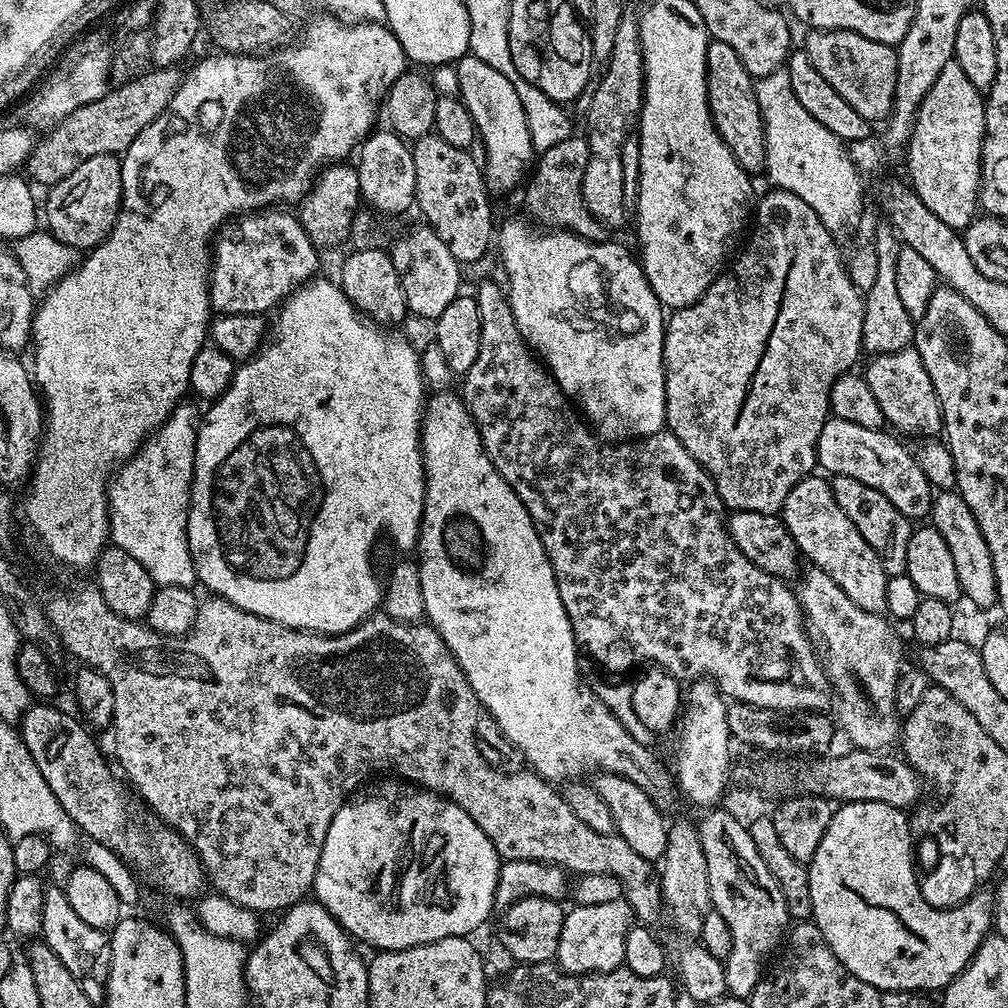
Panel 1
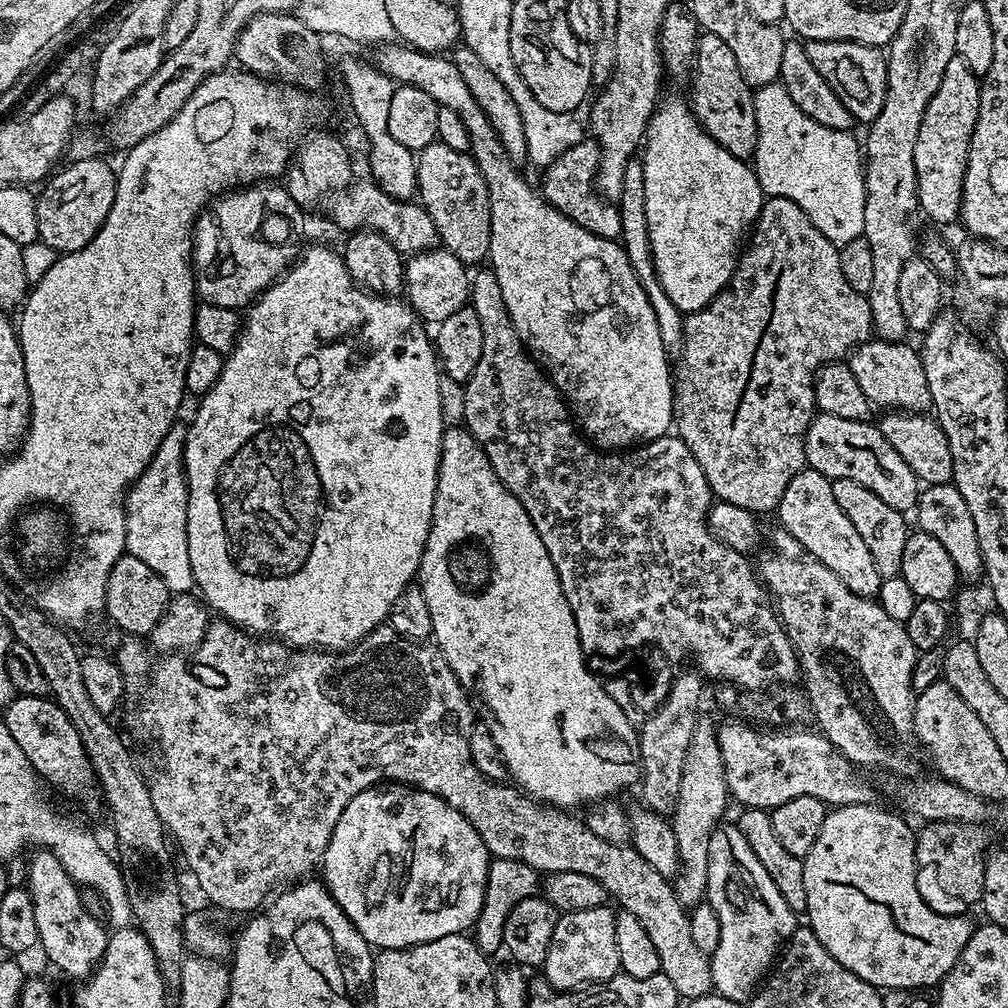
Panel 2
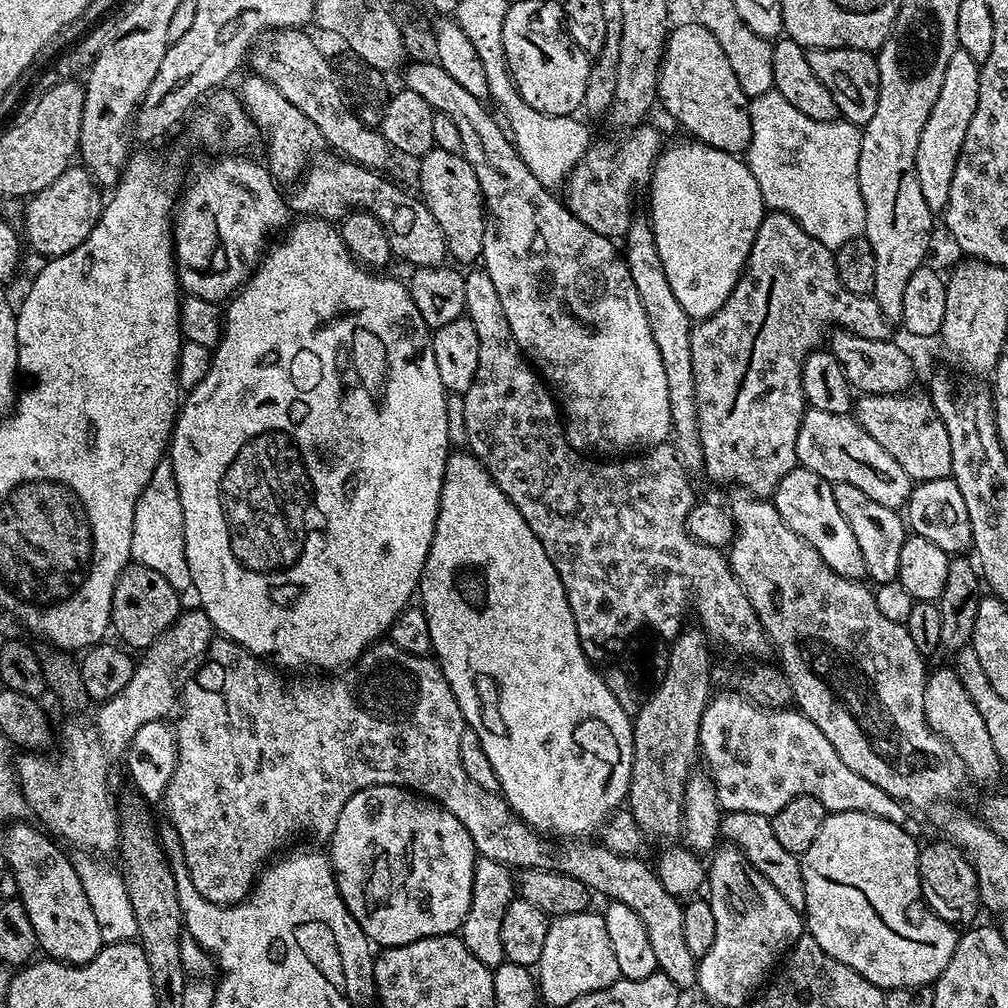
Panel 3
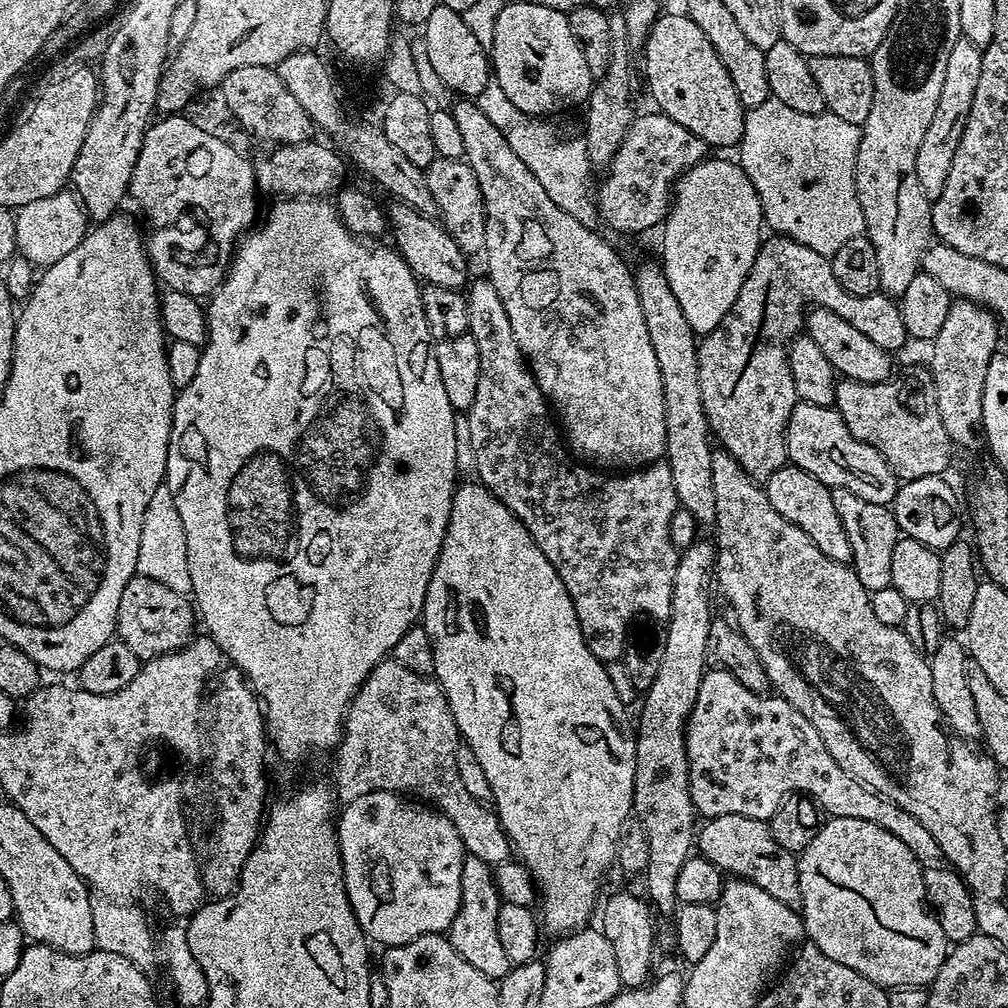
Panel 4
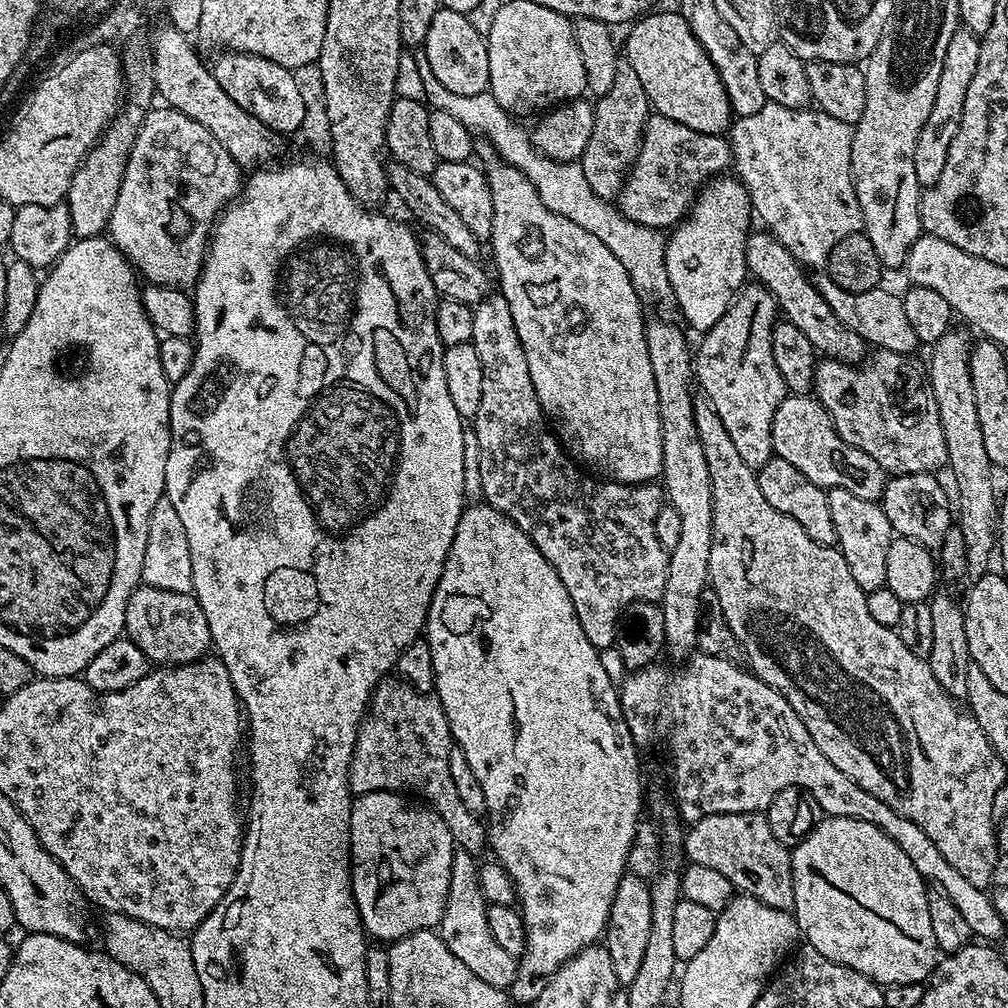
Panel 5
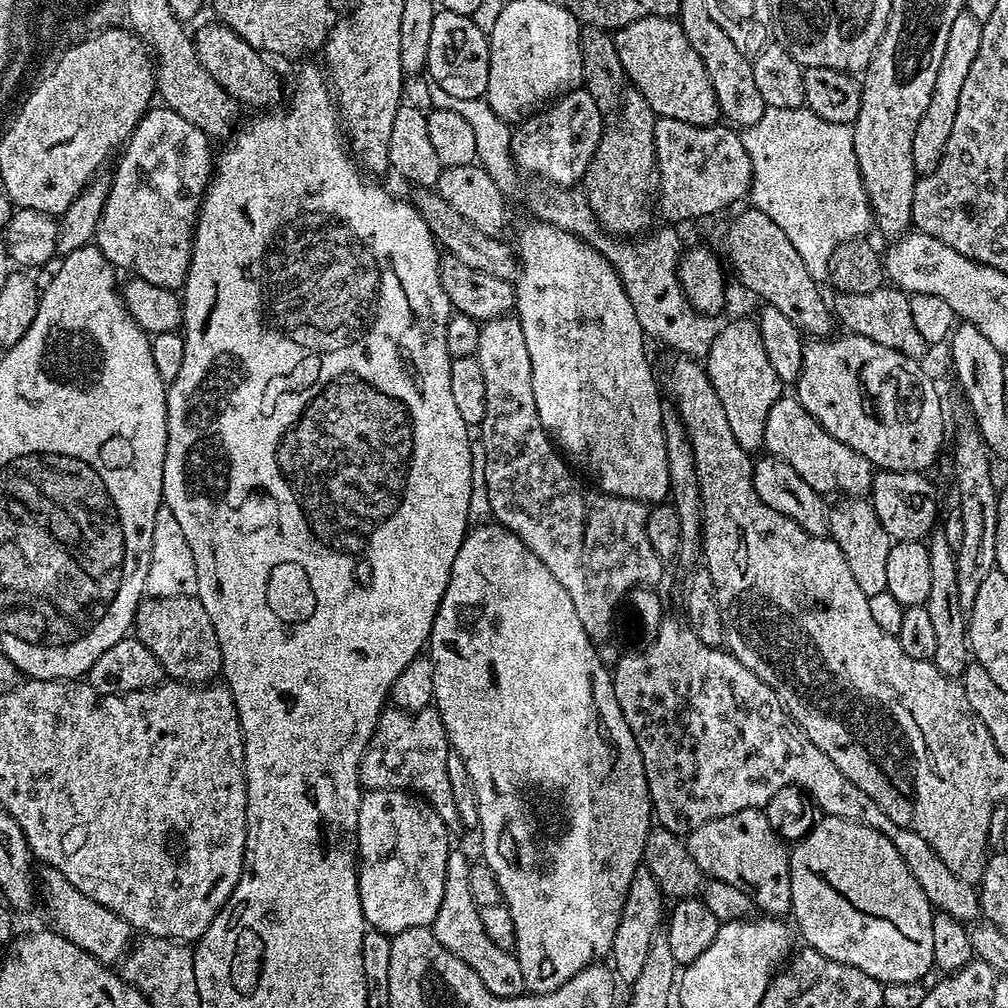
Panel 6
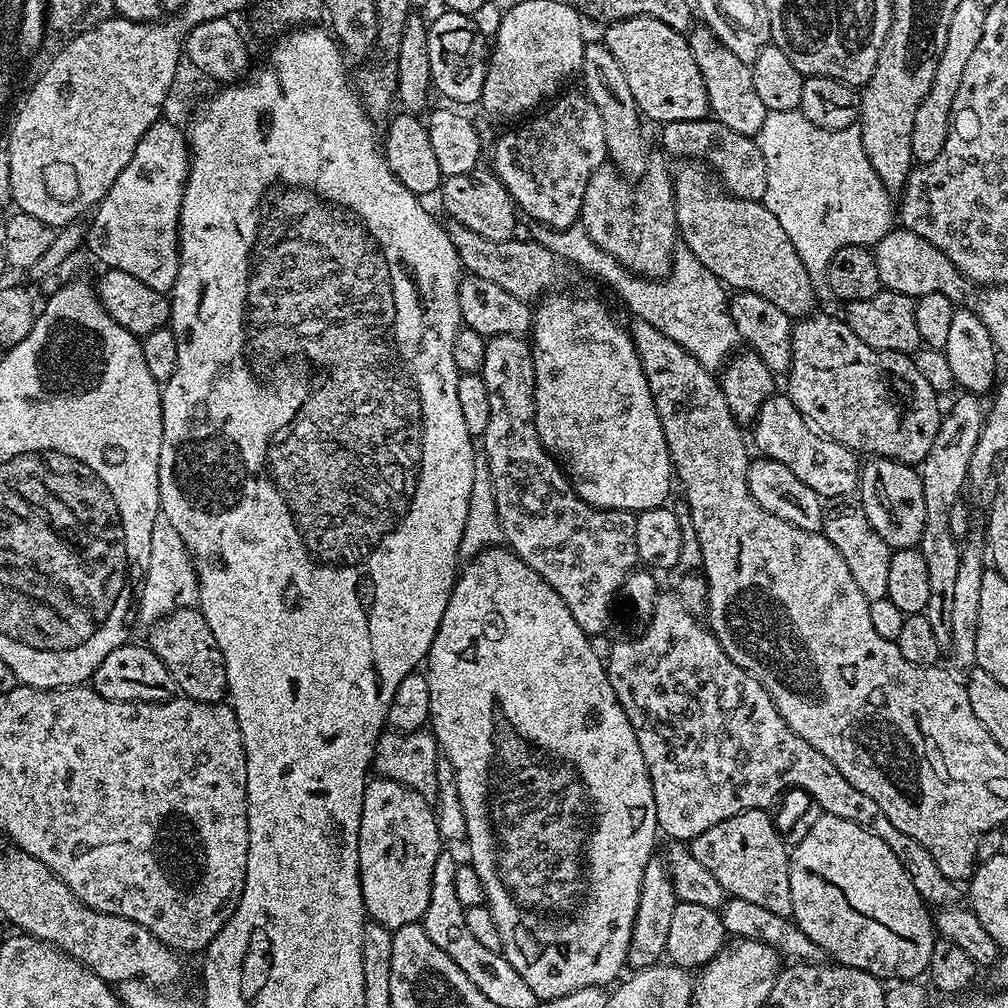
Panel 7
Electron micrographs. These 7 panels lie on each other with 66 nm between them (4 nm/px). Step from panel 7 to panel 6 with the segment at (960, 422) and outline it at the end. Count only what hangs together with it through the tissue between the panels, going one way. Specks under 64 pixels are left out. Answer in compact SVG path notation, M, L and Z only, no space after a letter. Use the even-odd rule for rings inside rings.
M940 530L933 531L927 537L928 553L930 554L930 594L926 607L930 610L930 619L934 626L937 648L934 649L932 663L942 670L949 678L964 675L970 663L968 647L968 622L966 610L958 602L958 570L956 569L956 550L952 549Z

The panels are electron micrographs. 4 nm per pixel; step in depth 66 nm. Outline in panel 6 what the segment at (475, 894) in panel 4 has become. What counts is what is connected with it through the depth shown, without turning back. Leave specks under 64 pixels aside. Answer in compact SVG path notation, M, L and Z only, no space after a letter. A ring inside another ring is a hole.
M456 850L449 851L446 858L446 886L442 890L442 906L438 906L438 914L430 925L433 934L454 954L454 958L462 958L478 978L482 978L482 986L490 990L490 994L498 994L502 998L525 995L524 979L520 964L512 952L502 950L490 942L486 930L482 930L480 910L474 898L470 898L470 860Z

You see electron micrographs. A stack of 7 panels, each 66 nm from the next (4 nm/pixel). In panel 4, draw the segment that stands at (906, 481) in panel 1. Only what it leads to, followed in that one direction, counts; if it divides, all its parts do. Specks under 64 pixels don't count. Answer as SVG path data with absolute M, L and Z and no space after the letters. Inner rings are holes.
M796 403L788 419L784 437L789 461L806 470L806 474L814 474L818 482L831 489L850 490L850 494L858 494L858 498L866 498L866 502L891 505L895 500L898 477L894 470L890 470L886 458L882 458L882 454L878 454L874 446L850 434L850 430L842 422L842 414L835 407Z

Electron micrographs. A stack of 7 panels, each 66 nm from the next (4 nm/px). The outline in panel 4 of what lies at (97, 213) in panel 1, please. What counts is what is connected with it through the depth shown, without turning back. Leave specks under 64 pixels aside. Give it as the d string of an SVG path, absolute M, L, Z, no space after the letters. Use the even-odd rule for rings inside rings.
M61 190L50 194L50 198L38 198L34 202L26 202L21 208L15 209L16 218L16 251L22 257L25 256L32 264L37 264L37 269L43 270L49 268L54 262L58 262L58 258L66 258L66 254L70 254L70 250L74 250L74 246L78 246L78 242L82 242L82 238L90 230L90 221L87 212L84 211L77 198L75 191Z

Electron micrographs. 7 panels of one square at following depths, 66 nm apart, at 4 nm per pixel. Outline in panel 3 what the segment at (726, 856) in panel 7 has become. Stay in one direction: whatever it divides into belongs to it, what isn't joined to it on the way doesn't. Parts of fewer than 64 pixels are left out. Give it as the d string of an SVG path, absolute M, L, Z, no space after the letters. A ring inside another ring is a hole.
M745 812L727 813L720 821L720 833L725 841L734 844L742 850L742 854L790 902L790 906L796 912L803 913L806 906L806 882L802 882L801 857L797 853L786 850L786 846L781 846L778 837L774 835L774 826L769 817L762 814L746 814Z

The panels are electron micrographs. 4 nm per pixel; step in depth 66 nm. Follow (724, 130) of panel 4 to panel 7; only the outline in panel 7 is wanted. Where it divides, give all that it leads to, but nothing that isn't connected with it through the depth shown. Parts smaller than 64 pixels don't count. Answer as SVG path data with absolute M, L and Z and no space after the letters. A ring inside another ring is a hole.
M635 16L629 20L615 20L603 29L602 43L618 58L622 70L626 73L626 83L630 86L630 94L634 94L634 102L641 113L652 120L660 120L661 125L683 120L702 120L709 115L706 82L702 82L702 74L698 70L698 62L694 62L694 54L690 54L690 46L685 33L676 32L666 22L658 22L658 18Z

